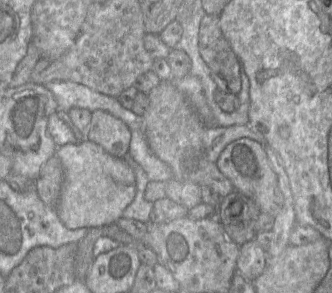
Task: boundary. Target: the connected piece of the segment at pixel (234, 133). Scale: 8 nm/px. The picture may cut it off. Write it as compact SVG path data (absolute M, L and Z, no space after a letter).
M232 125L229 127L205 127L203 144L207 159L216 163L223 149L232 141L240 138L250 138L257 141L262 148L267 142L264 136L250 125Z

